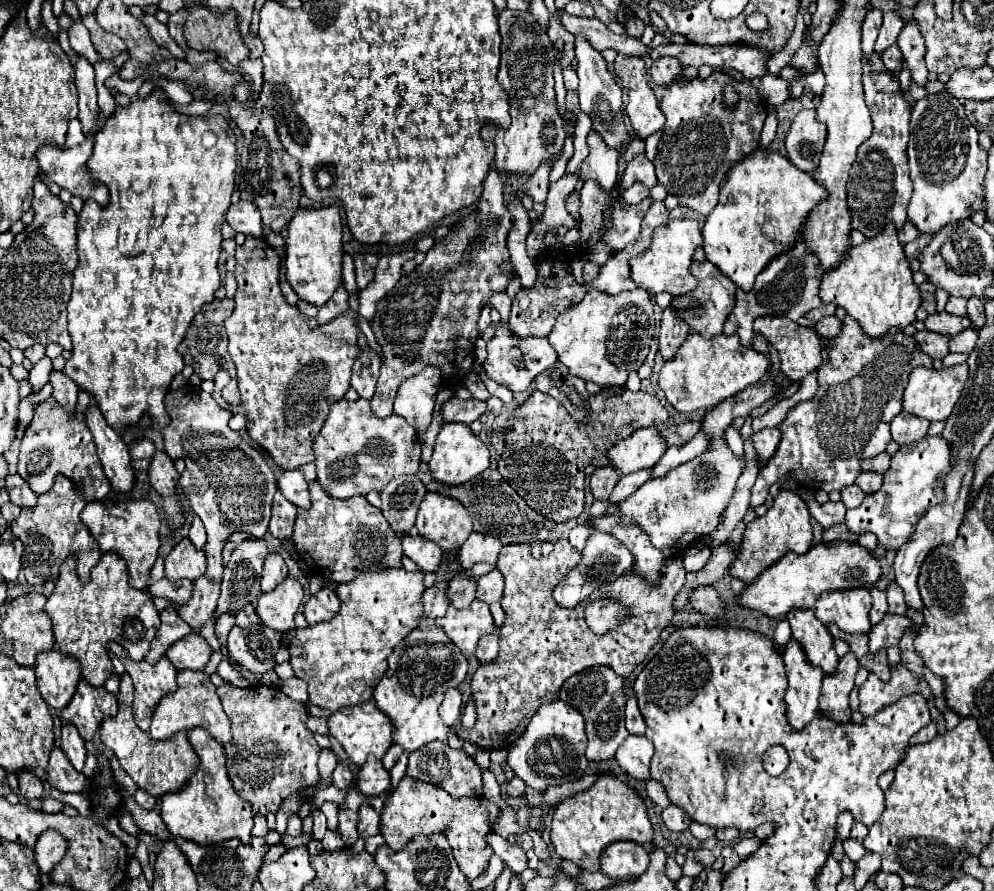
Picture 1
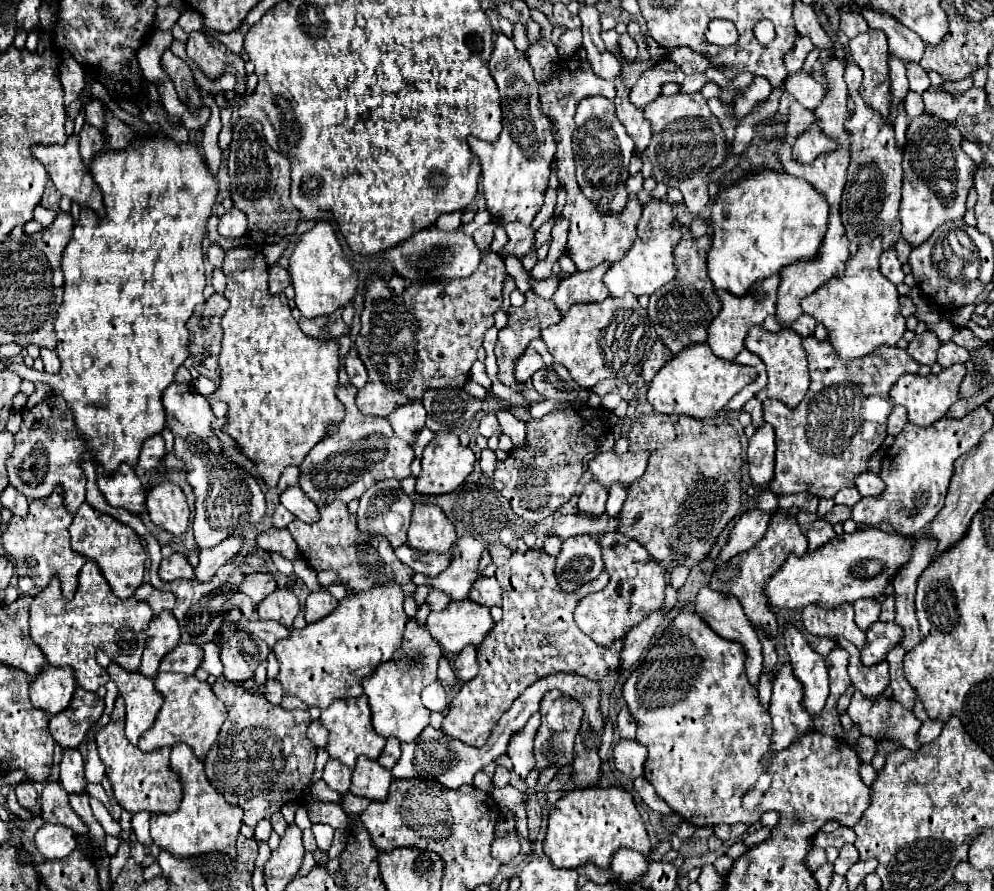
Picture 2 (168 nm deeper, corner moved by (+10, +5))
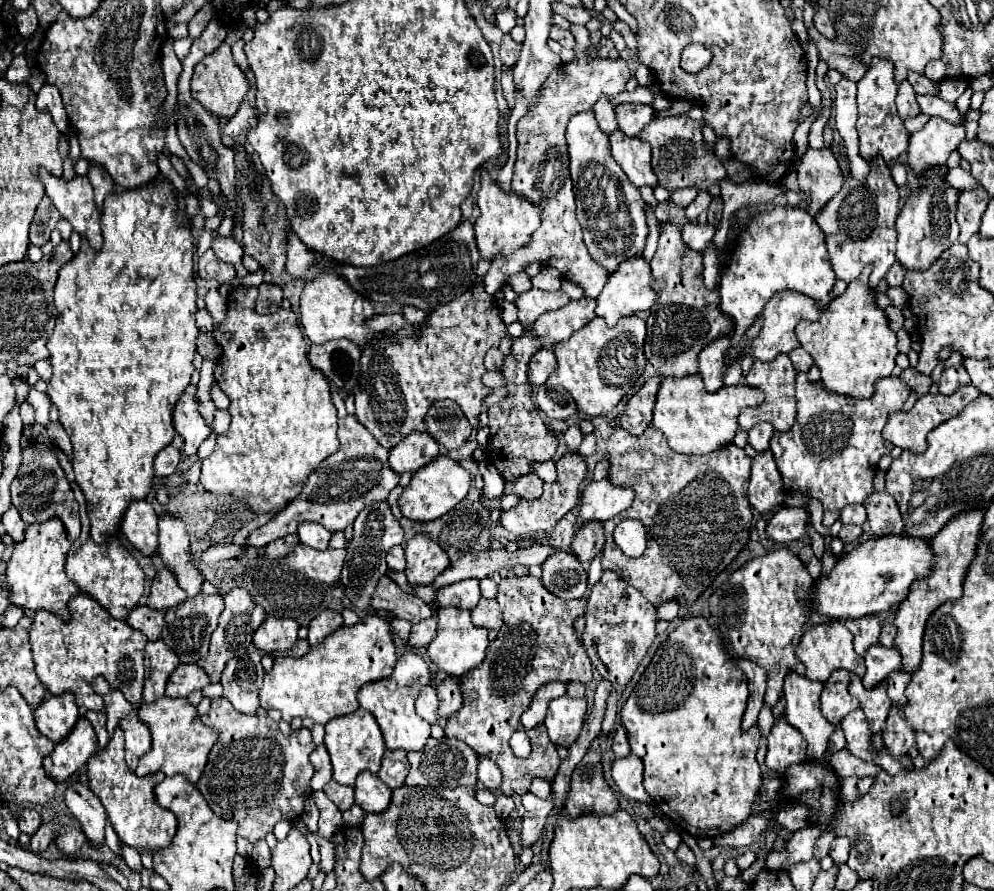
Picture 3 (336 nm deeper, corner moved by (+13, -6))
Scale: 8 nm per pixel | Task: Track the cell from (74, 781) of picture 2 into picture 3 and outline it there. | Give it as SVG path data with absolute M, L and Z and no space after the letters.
M75 782L65 792L65 802L73 816L81 822L81 830L85 832L91 846L99 848L105 842L105 824L107 824L107 812L103 804L89 792L87 784Z

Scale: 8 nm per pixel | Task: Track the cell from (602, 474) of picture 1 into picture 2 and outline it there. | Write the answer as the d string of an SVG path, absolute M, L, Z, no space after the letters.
M588 481L580 493L578 499L578 511L580 513L590 513L590 515L600 515L604 513L608 491L604 485L598 485L598 481Z

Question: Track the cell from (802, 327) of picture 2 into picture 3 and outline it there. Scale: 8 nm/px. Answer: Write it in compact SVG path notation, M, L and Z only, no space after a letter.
M801 346L795 348L795 350L789 354L789 358L791 358L793 368L795 368L797 374L799 374L799 372L809 372L809 368L813 366L813 358L811 358Z

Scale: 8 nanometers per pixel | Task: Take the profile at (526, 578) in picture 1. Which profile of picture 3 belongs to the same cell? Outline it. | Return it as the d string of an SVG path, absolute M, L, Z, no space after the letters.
M533 576L501 580L497 602L503 610L505 624L489 644L485 660L461 676L463 708L447 718L445 736L469 744L479 756L489 756L501 768L501 794L523 796L529 792L533 778L553 782L559 770L559 754L543 724L525 730L533 748L525 760L513 754L509 738L513 732L523 730L519 718L529 708L539 686L551 680L579 680L591 684L593 666L589 664L589 656L573 630L573 622L585 612L587 602L583 598L561 600L547 592L539 578Z

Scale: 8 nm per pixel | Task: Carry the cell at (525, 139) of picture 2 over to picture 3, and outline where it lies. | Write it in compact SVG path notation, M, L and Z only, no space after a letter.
M487 172L481 174L481 180L483 184L477 200L481 214L475 220L475 234L477 234L477 248L481 252L481 258L491 262L495 256L509 256L519 248L523 248L529 242L531 234L539 228L541 216L537 216L537 208L521 200L521 196L513 196L513 192L505 194Z

